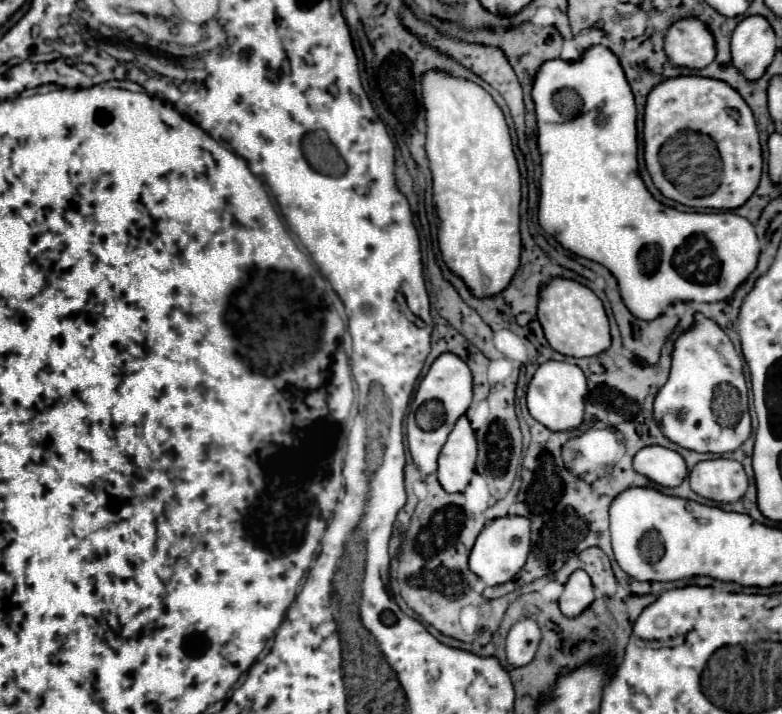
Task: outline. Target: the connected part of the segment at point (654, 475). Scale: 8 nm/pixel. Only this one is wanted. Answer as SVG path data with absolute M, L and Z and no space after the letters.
M658 445L638 451L634 455L634 469L660 487L678 487L688 475L682 455Z

